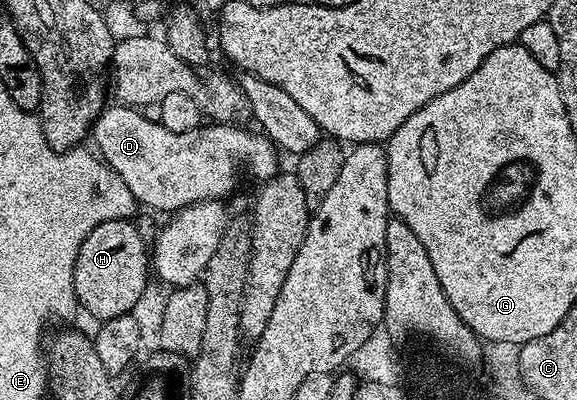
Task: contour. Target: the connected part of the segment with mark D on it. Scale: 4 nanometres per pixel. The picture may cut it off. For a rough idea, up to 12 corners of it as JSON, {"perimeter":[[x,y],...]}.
{"perimeter":[[106,106],[91,143],[142,208],[224,200],[249,167],[278,174],[266,135],[210,122],[171,133]]}

